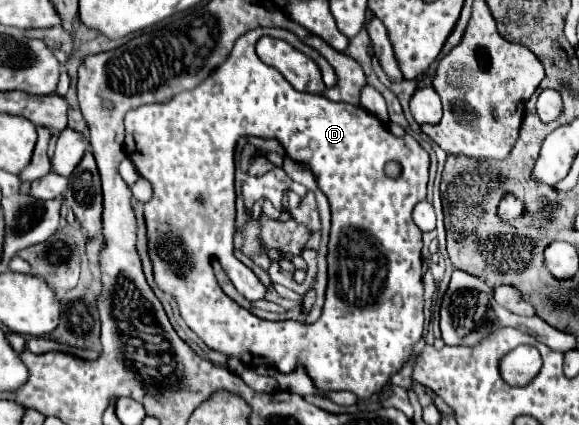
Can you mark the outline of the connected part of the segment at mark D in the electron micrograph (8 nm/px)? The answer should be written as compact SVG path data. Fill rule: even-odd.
M259 26L255 30L249 30L247 34L243 34L237 42L235 42L235 48L231 50L229 58L215 70L211 72L195 90L189 90L189 92L181 92L177 94L175 98L171 98L169 102L163 102L163 104L145 104L141 108L135 108L135 110L129 110L127 116L125 116L125 154L127 158L135 164L137 172L151 182L153 186L153 198L145 204L145 222L147 222L147 236L149 236L149 256L151 256L151 262L153 262L153 272L155 272L155 282L157 286L171 294L177 304L179 304L179 310L181 310L181 318L185 320L185 324L213 350L217 352L223 352L223 354L229 354L229 356L241 356L241 360L245 360L245 364L249 368L258 368L260 366L273 366L277 368L279 372L283 374L289 374L293 370L297 370L299 366L309 374L309 378L313 380L315 388L317 388L317 394L319 396L325 396L327 392L335 392L335 390L349 390L353 394L357 394L361 400L367 400L369 396L373 396L375 392L379 392L387 382L389 378L407 362L407 358L411 356L411 348L415 342L421 340L421 332L423 332L423 282L421 282L421 276L423 276L423 268L421 268L421 248L423 248L423 242L421 242L421 230L415 226L413 218L411 218L411 212L415 208L415 204L419 200L425 198L427 194L427 178L429 178L429 154L419 146L419 142L415 138L411 138L409 134L405 136L393 136L387 126L383 122L379 122L373 114L369 114L367 110L363 110L361 106L353 106L353 104L345 104L345 102L331 102L323 96L317 96L317 94L307 94L307 92L297 92L275 68L263 64L259 60L259 56L255 54L255 44L261 36L273 36L273 38L281 38L281 40L287 40L291 46L299 48L303 54L311 56L319 68L321 68L321 74L323 74L323 82L327 88L335 86L337 84L337 76L335 76L335 70L329 66L329 62L317 52L313 50L311 46L303 44L293 32L285 30L285 28L265 28L265 26ZM241 136L263 136L263 138L277 138L281 142L281 146L285 148L287 156L293 158L295 162L307 162L313 176L317 178L317 186L325 192L325 196L329 198L329 204L331 204L331 214L333 214L333 224L331 224L331 240L329 240L329 254L327 254L327 262L329 262L329 286L327 286L327 298L325 298L325 306L323 306L323 314L321 318L315 322L315 324L303 324L303 322L295 322L295 320L285 321L268 321L257 316L253 316L249 310L241 308L239 304L235 304L217 284L217 278L213 274L213 268L211 268L211 258L217 258L219 264L223 266L225 274L229 276L229 280L233 282L233 286L239 290L239 294L247 296L250 301L256 301L263 299L267 292L267 288L259 282L259 278L245 266L241 264L235 256L233 256L233 236L235 236L235 186L233 186L233 170L235 170L235 160L233 160L233 152L235 152L235 142L237 138ZM387 162L399 162L401 164L401 174L397 178L391 178L385 174L385 164Z

